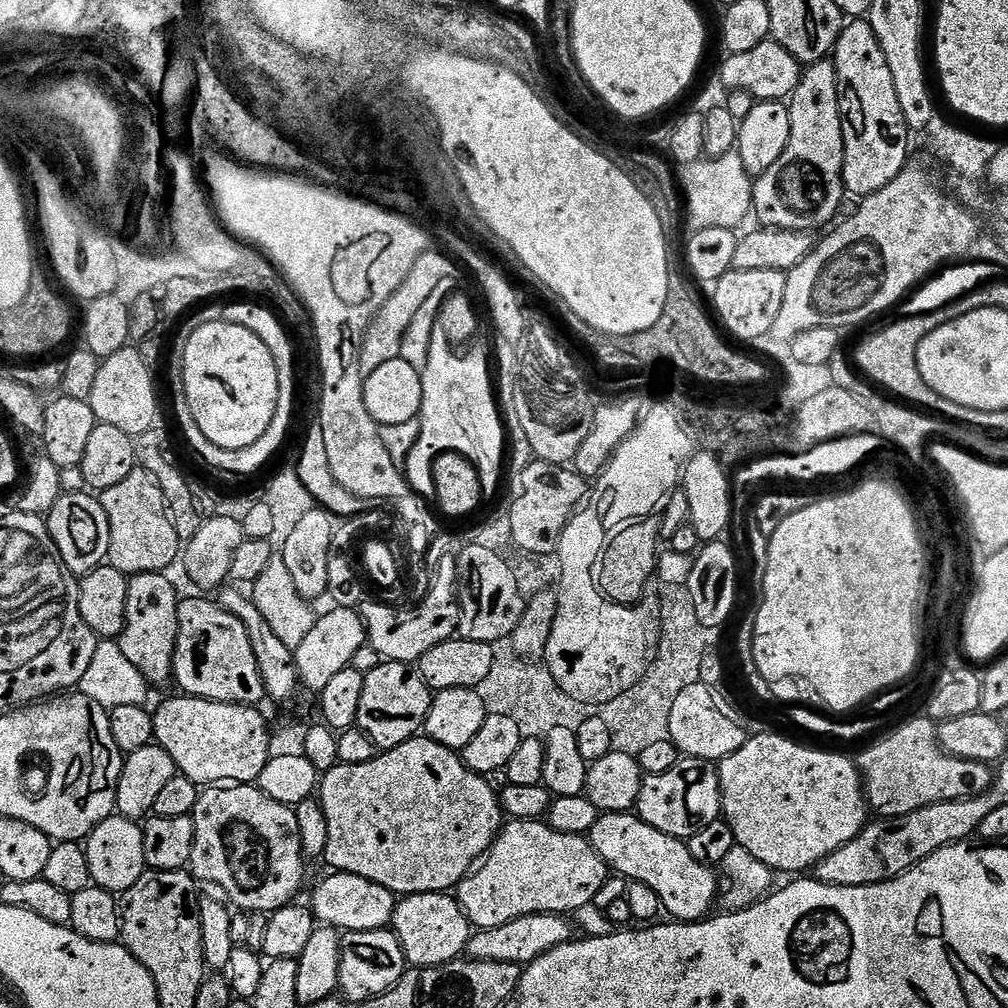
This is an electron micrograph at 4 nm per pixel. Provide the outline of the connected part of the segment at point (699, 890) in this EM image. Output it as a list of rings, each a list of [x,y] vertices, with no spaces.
[[[606,812],[594,822],[590,833],[594,850],[613,873],[629,882],[645,884],[658,894],[660,907],[673,921],[695,922],[705,919],[718,900],[718,876],[702,862],[694,862],[687,843],[654,830],[632,812]]]

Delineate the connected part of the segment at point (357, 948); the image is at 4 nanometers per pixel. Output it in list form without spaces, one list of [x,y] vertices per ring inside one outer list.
[[[388,928],[346,932],[341,935],[338,992],[349,1005],[363,1006],[368,1000],[386,994],[404,977],[405,971],[406,961],[400,939]]]

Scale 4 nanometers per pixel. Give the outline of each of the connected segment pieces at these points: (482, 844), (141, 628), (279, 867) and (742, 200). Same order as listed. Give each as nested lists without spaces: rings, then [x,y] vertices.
[[[424,734],[406,741],[397,748],[381,751],[370,762],[362,762],[362,766],[339,763],[335,768],[323,773],[318,784],[320,809],[326,814],[326,831],[330,834],[330,838],[326,838],[326,850],[322,857],[323,863],[328,863],[329,869],[338,872],[349,872],[350,874],[358,874],[362,878],[370,878],[370,882],[378,882],[378,886],[386,886],[386,890],[396,893],[397,897],[400,898],[414,894],[426,894],[427,892],[451,893],[456,885],[473,871],[477,861],[492,847],[496,835],[499,834],[502,825],[505,823],[506,817],[503,808],[500,807],[497,789],[495,787],[492,789],[488,783],[489,781],[485,777],[479,776],[476,772],[471,772],[465,766],[463,759],[453,749],[429,740]]]
[[[147,572],[131,577],[126,598],[126,622],[118,643],[122,654],[148,680],[149,685],[164,684],[173,679],[172,663],[178,638],[178,606],[181,597],[163,572]]]
[[[256,784],[212,786],[201,791],[196,808],[192,811],[194,822],[194,850],[190,872],[197,881],[205,880],[225,892],[227,903],[241,913],[265,912],[271,914],[293,903],[304,884],[305,857],[300,851],[298,818],[295,807],[266,798]]]
[[[733,150],[721,156],[701,158],[685,167],[680,173],[682,173],[680,180],[684,183],[684,200],[688,203],[688,220],[692,223],[691,227],[693,229],[724,227],[736,230],[739,229],[739,224],[747,216],[751,217],[753,215],[752,186],[754,178],[748,173],[746,166],[742,166],[742,158],[739,152]]]

